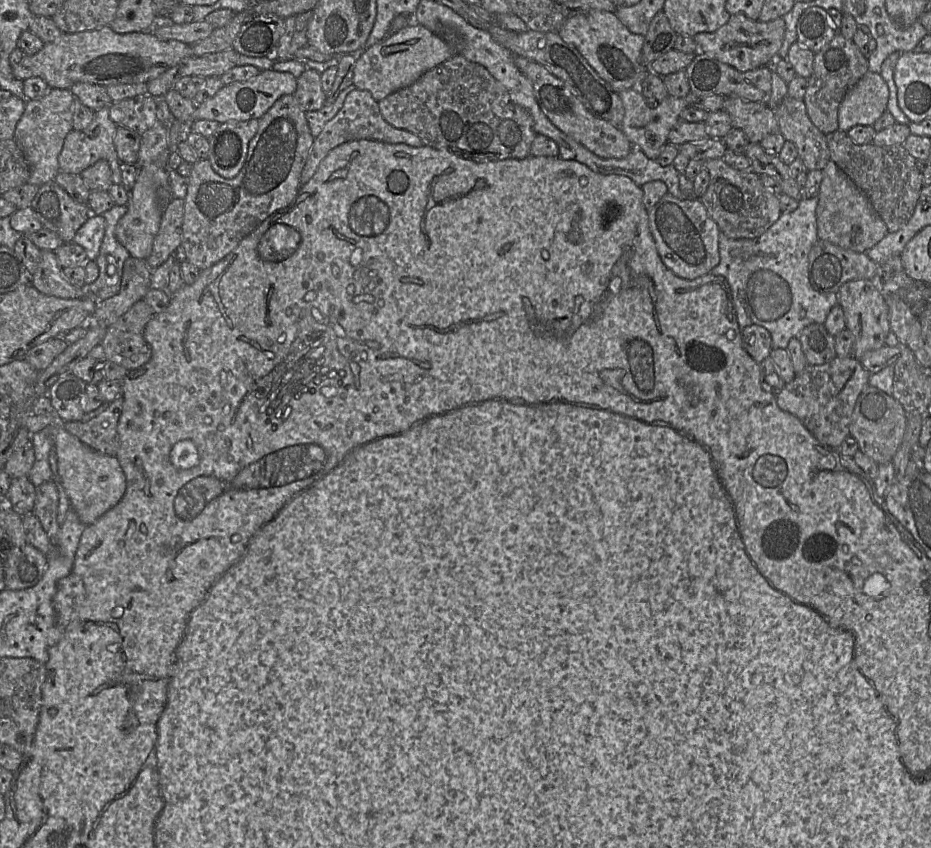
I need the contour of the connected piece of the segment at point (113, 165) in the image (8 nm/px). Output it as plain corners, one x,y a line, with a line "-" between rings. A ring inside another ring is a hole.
104,107
98,111
94,111
92,122
84,131
72,129
67,134
62,150
59,154
60,172
79,175
97,161
105,160
108,162
111,169
112,182
115,184
121,184
120,161
114,147
116,129
117,125
109,116
109,107

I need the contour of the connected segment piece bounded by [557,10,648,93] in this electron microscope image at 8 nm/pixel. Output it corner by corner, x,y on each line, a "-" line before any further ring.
589,10
569,16
557,34
566,44
573,46
616,93
637,89
648,75
648,70
641,63
645,36
631,33
614,13

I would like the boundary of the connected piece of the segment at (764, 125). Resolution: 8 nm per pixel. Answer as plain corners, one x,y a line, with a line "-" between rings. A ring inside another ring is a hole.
726,98
723,110
730,115
733,128
742,130
750,143
759,144
767,135
779,133
774,110
767,105

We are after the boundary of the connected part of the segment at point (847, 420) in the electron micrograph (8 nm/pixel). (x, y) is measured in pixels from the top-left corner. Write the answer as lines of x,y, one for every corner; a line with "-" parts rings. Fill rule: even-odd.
836,356
821,365
808,364
776,393
776,401
783,411
795,415
820,443
839,449
850,436
854,407
860,393
869,384
870,375
859,359

